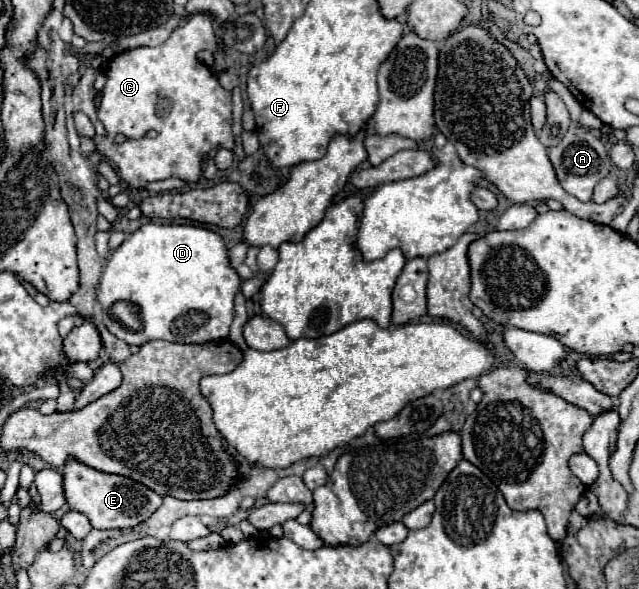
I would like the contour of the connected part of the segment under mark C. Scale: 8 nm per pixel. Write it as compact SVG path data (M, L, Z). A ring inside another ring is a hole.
M189 17L185 19L171 35L167 41L163 41L161 45L157 47L135 47L135 49L127 49L119 55L115 55L111 61L109 61L109 67L107 67L107 83L101 91L101 99L97 103L97 119L105 125L105 135L103 137L97 137L93 139L95 141L95 147L97 147L97 153L101 153L105 157L105 161L113 163L121 175L121 179L127 181L127 185L131 189L143 189L147 183L153 183L153 181L163 181L163 179L169 179L169 177L179 177L179 179L185 179L189 183L195 183L199 177L201 177L201 159L203 155L207 155L211 149L233 149L235 147L235 137L233 137L233 103L231 103L231 91L225 91L217 77L211 73L211 69L207 65L203 65L201 61L197 61L197 53L203 51L203 49L209 49L209 51L215 51L217 49L217 39L215 39L215 33L213 33L213 25L211 25L211 19L209 17ZM117 135L123 135L123 143L115 143L115 137Z

